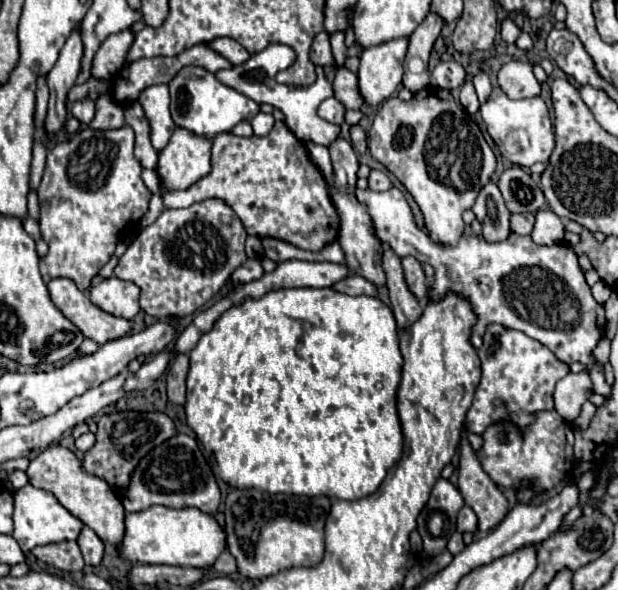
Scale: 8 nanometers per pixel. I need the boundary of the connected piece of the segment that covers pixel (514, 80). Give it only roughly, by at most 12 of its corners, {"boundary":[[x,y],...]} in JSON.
{"boundary":[[512,61],[498,73],[510,99],[538,97],[530,63]]}

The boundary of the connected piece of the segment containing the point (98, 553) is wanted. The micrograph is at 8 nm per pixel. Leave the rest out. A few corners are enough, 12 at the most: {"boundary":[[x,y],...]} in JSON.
{"boundary":[[90,527],[80,531],[78,545],[86,565],[102,561],[104,543]]}

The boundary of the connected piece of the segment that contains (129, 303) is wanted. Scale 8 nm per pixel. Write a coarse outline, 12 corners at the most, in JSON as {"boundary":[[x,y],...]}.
{"boundary":[[110,277],[90,289],[90,301],[132,319],[140,289]]}

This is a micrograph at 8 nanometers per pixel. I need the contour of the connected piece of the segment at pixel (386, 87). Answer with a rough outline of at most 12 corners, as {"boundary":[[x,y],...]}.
{"boundary":[[408,39],[364,49],[358,85],[368,105],[402,83]]}

